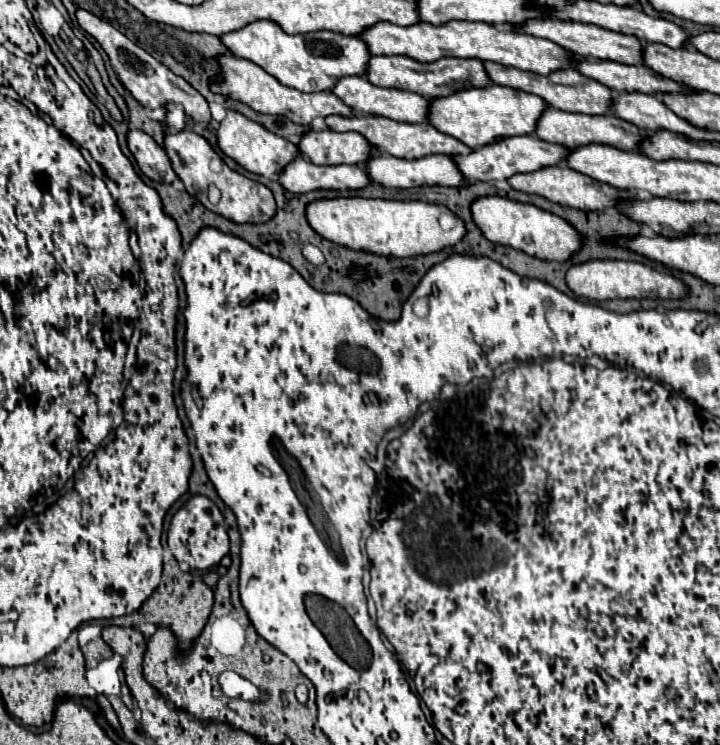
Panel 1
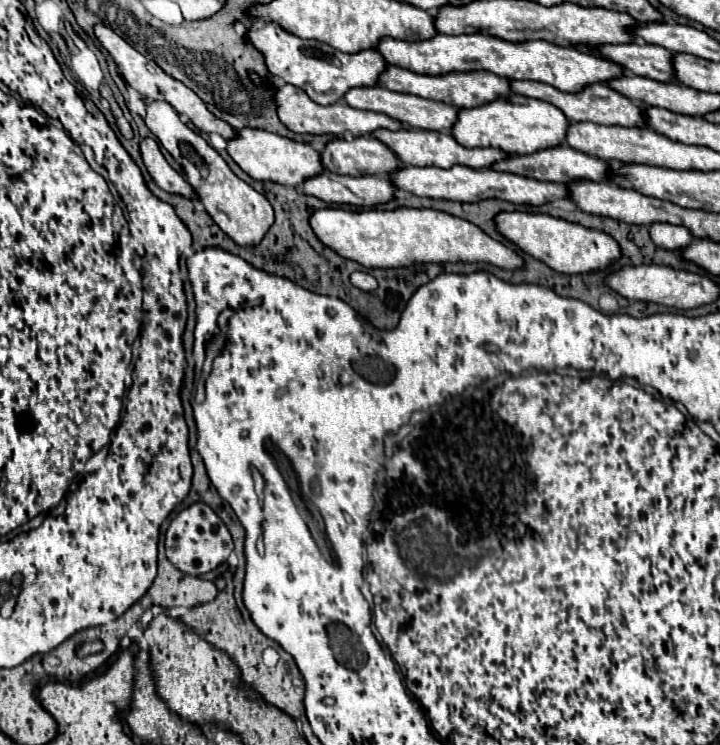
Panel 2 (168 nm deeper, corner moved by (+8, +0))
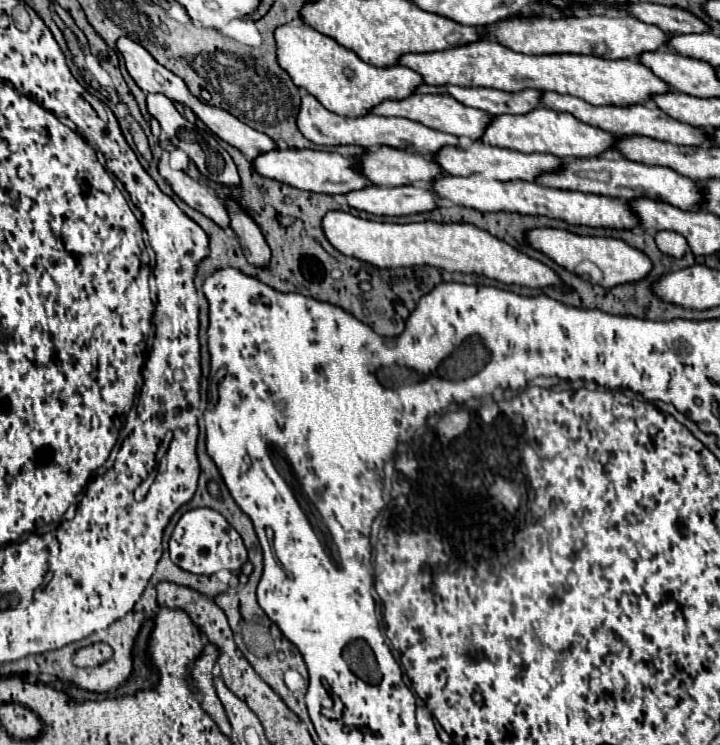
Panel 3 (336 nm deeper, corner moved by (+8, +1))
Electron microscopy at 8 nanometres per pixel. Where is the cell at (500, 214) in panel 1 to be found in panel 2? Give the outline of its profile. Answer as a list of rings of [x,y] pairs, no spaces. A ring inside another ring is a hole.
[[[502,211],[498,217],[494,217],[494,223],[498,225],[498,233],[502,233],[510,243],[520,247],[524,253],[532,255],[534,259],[546,263],[550,269],[558,273],[590,273],[604,269],[614,259],[620,257],[618,243],[594,229],[586,229],[582,225],[546,215],[546,213],[524,213],[524,211]]]

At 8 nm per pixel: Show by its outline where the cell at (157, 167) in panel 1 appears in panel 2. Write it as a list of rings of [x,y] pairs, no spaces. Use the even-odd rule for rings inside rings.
[[[142,139],[140,141],[140,153],[142,153],[142,161],[150,173],[150,177],[154,179],[154,183],[168,191],[168,193],[176,193],[176,195],[184,195],[188,199],[196,199],[194,189],[188,185],[188,181],[174,171],[168,161],[164,159],[158,143],[154,139]]]

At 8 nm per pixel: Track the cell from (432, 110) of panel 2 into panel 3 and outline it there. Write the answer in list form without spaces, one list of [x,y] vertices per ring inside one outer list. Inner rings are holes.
[[[412,94],[406,100],[386,100],[380,106],[374,108],[374,114],[378,116],[400,116],[400,118],[408,118],[414,122],[420,122],[432,130],[440,130],[446,134],[454,134],[454,136],[468,136],[472,140],[480,140],[482,132],[486,132],[486,124],[490,124],[490,114],[464,106],[460,104],[456,98],[452,96],[440,96],[440,94]]]

